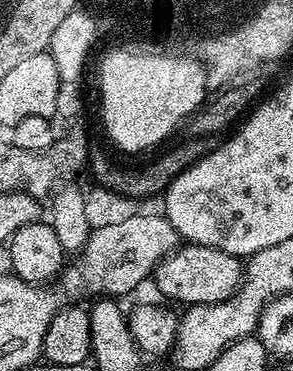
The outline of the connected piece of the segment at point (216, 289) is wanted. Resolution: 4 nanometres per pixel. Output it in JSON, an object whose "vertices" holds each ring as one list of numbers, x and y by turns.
{"vertices":[[185,243,162,260,154,273,156,288,168,300,177,300,180,306,190,304,217,304,236,293,244,279,242,260,217,248]]}

